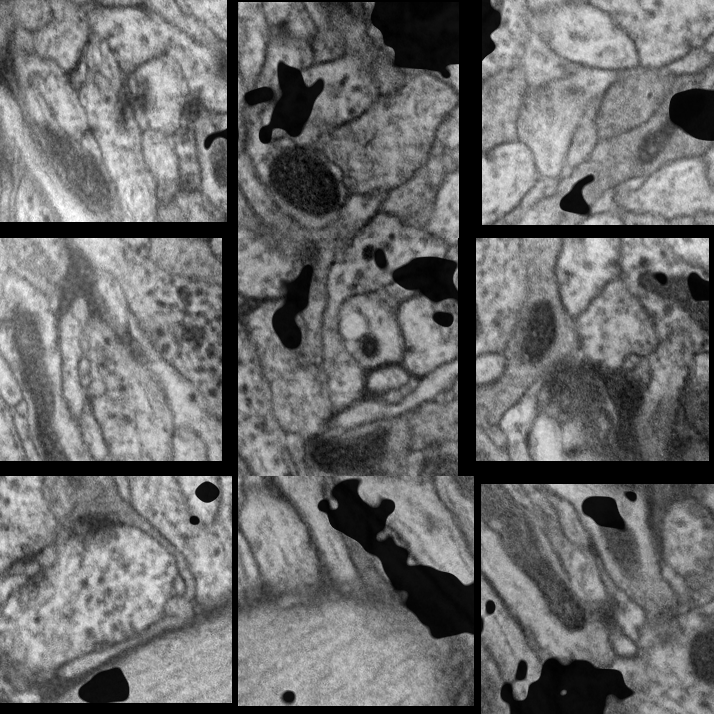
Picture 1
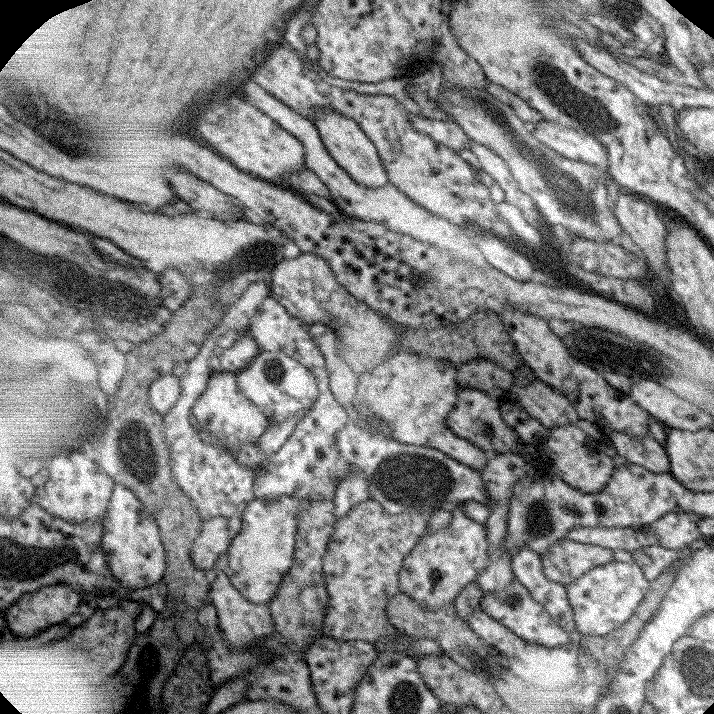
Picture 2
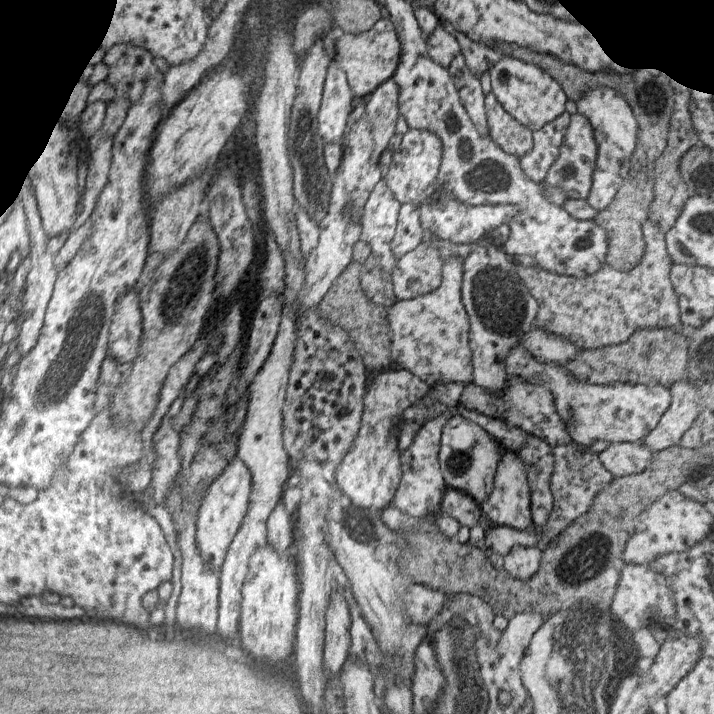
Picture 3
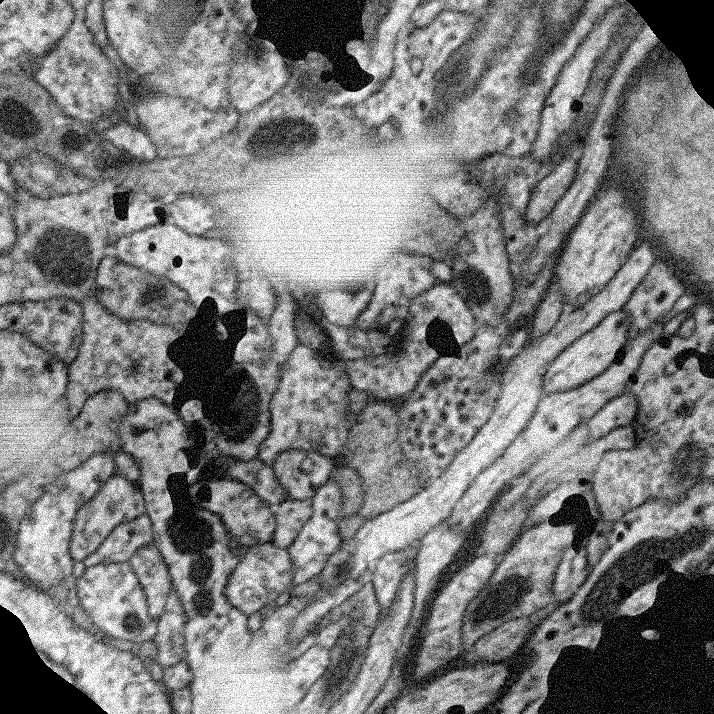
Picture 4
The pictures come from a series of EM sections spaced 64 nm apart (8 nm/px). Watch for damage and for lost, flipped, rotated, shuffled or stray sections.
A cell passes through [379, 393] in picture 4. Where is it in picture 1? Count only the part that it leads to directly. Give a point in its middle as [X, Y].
[300, 399]

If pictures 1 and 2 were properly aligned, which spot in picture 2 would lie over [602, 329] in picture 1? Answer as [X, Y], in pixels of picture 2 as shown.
[83, 490]

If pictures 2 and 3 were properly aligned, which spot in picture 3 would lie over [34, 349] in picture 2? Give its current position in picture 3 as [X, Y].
[546, 700]

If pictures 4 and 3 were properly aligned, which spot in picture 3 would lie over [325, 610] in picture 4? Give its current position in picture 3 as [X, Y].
[338, 171]

